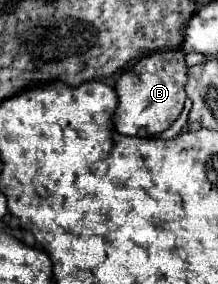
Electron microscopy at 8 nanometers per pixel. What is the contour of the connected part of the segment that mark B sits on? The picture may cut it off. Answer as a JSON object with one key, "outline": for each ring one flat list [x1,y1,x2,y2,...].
{"outline":[[168,49,168,51,156,51,146,57,142,57,136,65,126,69,118,83,118,109,114,113,114,127,122,135,132,137,150,137,166,131,182,113,184,101,186,101,186,53,182,49]]}

